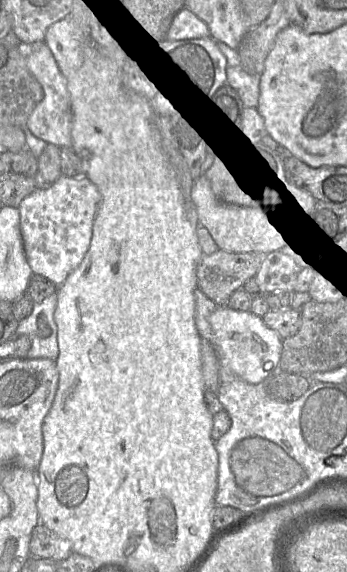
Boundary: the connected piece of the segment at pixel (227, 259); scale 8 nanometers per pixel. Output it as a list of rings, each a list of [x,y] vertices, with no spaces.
[[[220,249],[211,255],[203,255],[197,267],[197,287],[217,306],[224,306],[235,291],[256,276],[263,258],[258,253],[230,253]]]

